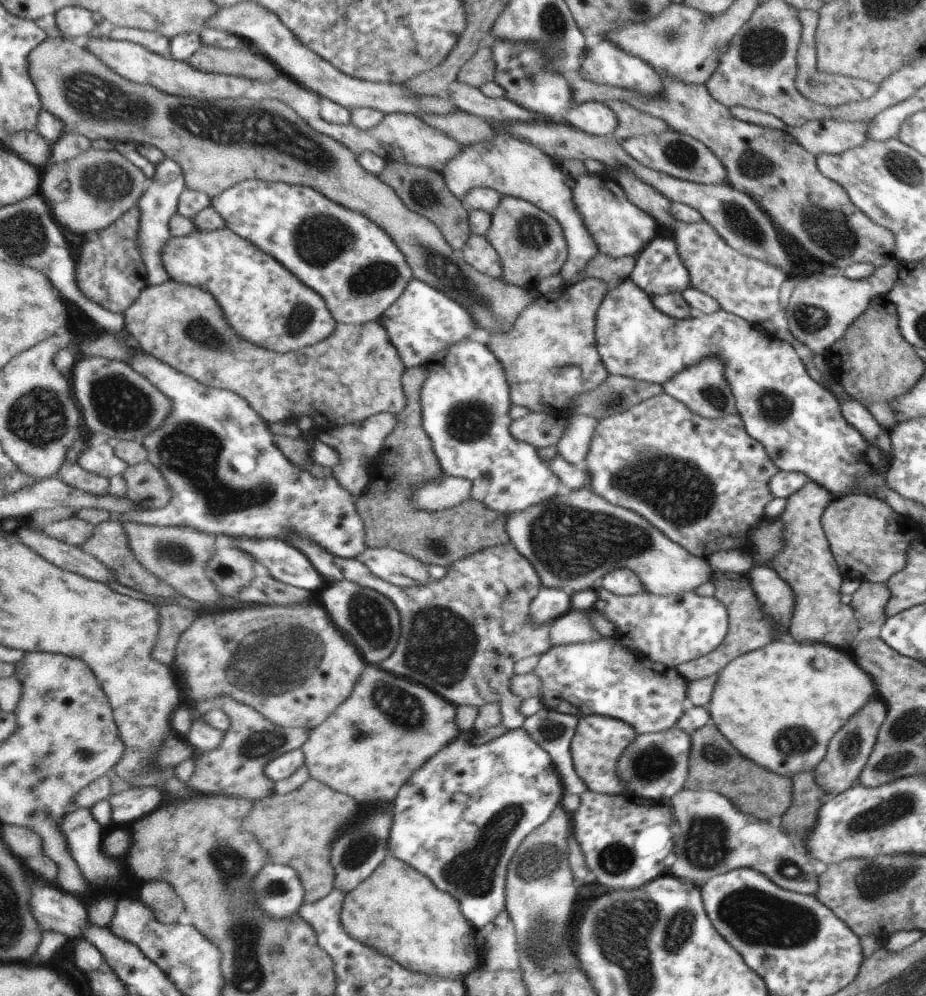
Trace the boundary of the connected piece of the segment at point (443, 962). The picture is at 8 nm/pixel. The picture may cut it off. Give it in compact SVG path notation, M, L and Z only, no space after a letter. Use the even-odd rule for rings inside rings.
M387 854L380 866L347 895L343 923L357 941L372 951L396 956L404 968L462 980L478 964L472 946L474 926L464 918L459 900L440 892L424 874L394 855Z

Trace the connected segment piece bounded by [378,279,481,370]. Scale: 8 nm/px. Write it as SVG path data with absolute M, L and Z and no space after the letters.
M418 279L411 280L400 299L378 321L386 326L406 370L424 366L464 339L481 336L474 314L470 314L467 306Z

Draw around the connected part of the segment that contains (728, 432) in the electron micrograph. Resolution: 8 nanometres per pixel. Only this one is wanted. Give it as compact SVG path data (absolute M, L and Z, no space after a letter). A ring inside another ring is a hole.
M666 392L646 399L623 413L600 420L594 439L589 444L584 466L591 477L591 489L604 497L604 500L611 502L613 505L632 508L634 512L640 512L640 516L648 516L648 520L652 520L652 524L656 524L656 528L660 528L660 532L664 532L666 536L672 536L670 539L676 540L676 544L688 548L688 552L692 556L704 559L708 559L709 556L716 554L716 552L728 552L728 550L751 552L748 537L753 530L756 530L762 524L764 519L768 519L767 516L764 516L764 508L775 498L775 495L769 489L770 480L780 472L778 465L771 459L763 444L747 432L739 414L717 418L716 420L704 418L694 410L689 409L682 401L676 400L675 397Z

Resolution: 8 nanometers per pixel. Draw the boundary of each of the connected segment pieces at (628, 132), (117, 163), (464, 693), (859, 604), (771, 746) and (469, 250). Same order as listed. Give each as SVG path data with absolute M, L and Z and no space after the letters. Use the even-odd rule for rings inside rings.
M610 99L606 105L616 115L615 134L623 140L650 133L660 135L670 129L663 120L640 112L627 102Z
M91 148L73 159L47 166L42 194L53 207L58 222L76 234L103 231L140 204L150 180L147 174L118 149Z
M300 535L293 536L293 544L298 550L306 553L314 563L318 572L327 579L328 584L340 581L352 581L369 589L374 589L395 604L402 618L401 631L395 650L390 658L378 664L381 669L404 677L410 681L424 684L434 692L440 692L446 700L454 704L465 704L480 708L483 704L498 701L501 704L501 723L507 730L517 729L525 724L525 716L521 713L520 705L523 699L511 691L511 680L515 674L513 666L523 657L543 654L548 648L548 632L554 621L537 625L533 623L530 604L542 588L542 578L536 572L535 565L522 556L518 549L509 542L505 545L494 545L475 552L456 564L451 564L446 574L440 580L433 580L425 585L401 587L388 582L371 571L363 561L342 559L321 546L316 541L303 539Z
M862 581L860 587L849 597L849 601L869 621L880 622L886 619L886 604L890 598L891 591L885 583Z
M789 638L731 660L717 680L707 708L716 728L742 756L790 780L795 774L814 771L839 730L868 701L880 699L873 678L848 653Z
M470 233L470 240L462 248L466 261L489 277L506 279L506 271L501 263L500 255L492 248L485 236Z

